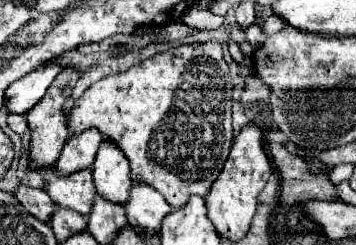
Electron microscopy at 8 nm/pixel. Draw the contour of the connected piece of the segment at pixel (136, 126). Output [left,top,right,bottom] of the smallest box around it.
[67,43,233,209]

